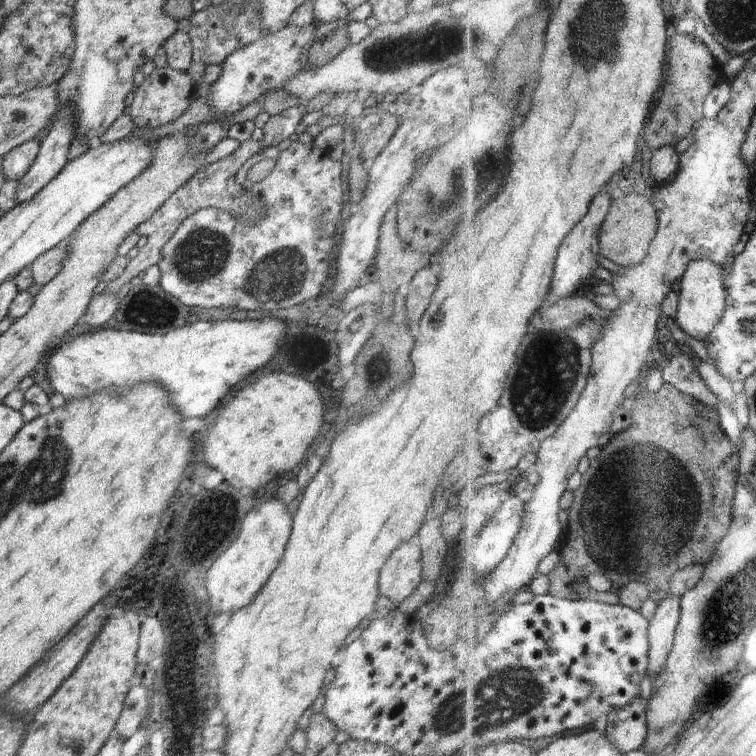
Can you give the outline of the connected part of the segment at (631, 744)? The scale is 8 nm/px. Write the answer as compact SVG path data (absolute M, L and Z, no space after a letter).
M638 698L626 708L614 710L608 718L607 736L624 754L643 749L649 738L648 704Z

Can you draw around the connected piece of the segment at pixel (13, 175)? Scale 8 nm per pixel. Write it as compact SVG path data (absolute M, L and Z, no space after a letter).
M36 138L14 148L3 157L1 174L10 181L20 181L24 174L32 167L38 155L40 140Z

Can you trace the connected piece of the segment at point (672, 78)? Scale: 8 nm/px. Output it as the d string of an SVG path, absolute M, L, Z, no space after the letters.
M695 34L678 35L670 42L666 85L663 86L659 104L646 128L646 140L650 148L660 150L664 146L675 146L690 132L696 132L700 123L705 119L706 98L726 78L722 70L723 64L718 57L719 55L713 52L710 45L698 40Z

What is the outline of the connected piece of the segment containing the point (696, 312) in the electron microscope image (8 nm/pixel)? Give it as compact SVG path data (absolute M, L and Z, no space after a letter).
M700 257L690 263L685 277L681 280L680 302L676 316L679 326L690 336L696 338L711 336L714 328L721 323L729 298L728 276L728 267L718 264L710 257Z

